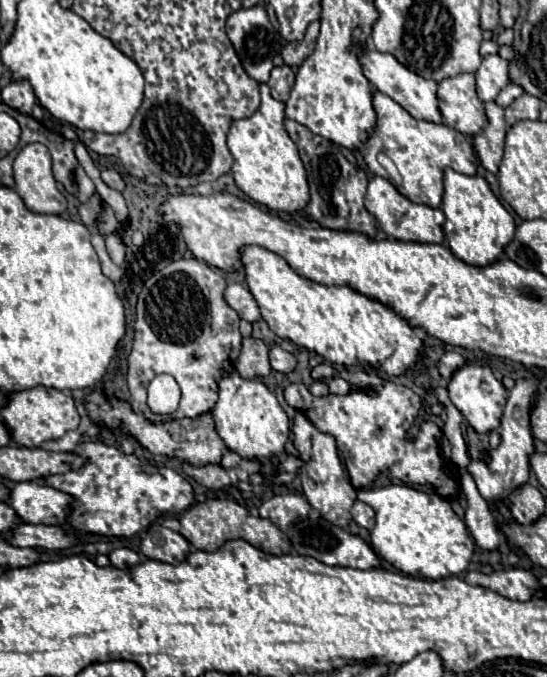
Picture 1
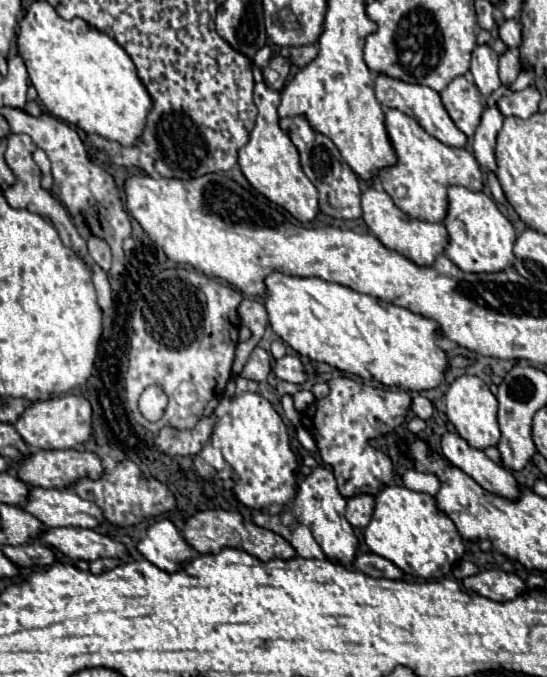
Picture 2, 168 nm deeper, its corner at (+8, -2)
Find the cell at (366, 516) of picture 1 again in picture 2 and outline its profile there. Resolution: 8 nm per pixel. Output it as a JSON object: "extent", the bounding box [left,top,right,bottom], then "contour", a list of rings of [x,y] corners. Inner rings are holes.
{"extent":[346,495,374,529],"contour":[[[354,495],[348,499],[346,519],[352,527],[364,529],[370,523],[372,511],[374,511],[374,497],[372,495]]]}

